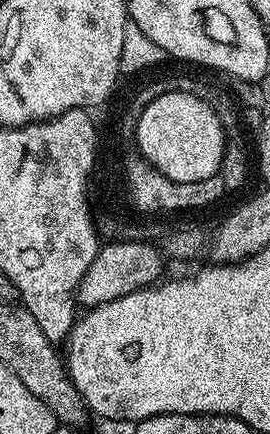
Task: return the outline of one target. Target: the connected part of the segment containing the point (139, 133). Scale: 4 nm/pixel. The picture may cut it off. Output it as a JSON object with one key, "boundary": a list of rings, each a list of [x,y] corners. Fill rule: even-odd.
{"boundary":[[[172,92],[156,97],[144,109],[138,119],[134,138],[140,155],[156,170],[176,182],[204,181],[209,175],[219,174],[222,165],[222,150],[226,148],[226,136],[222,133],[222,126],[216,113],[192,93]]]}

